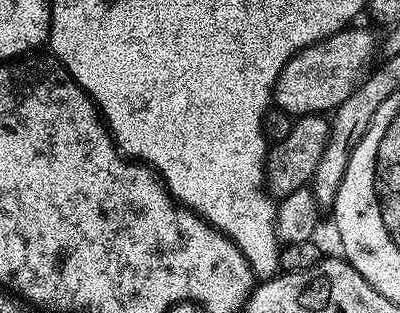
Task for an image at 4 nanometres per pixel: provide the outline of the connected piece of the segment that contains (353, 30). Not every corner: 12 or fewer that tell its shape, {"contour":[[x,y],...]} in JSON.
{"contour":[[350,26],[301,49],[273,98],[291,117],[332,113],[365,81],[379,40]]}

